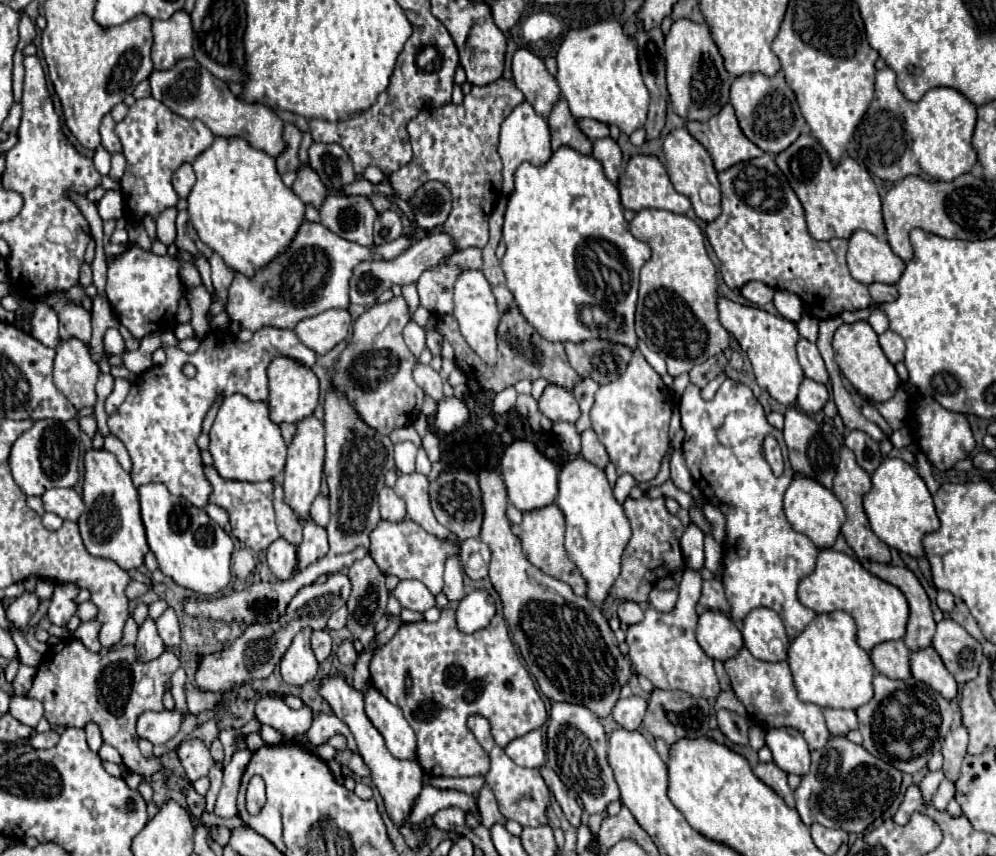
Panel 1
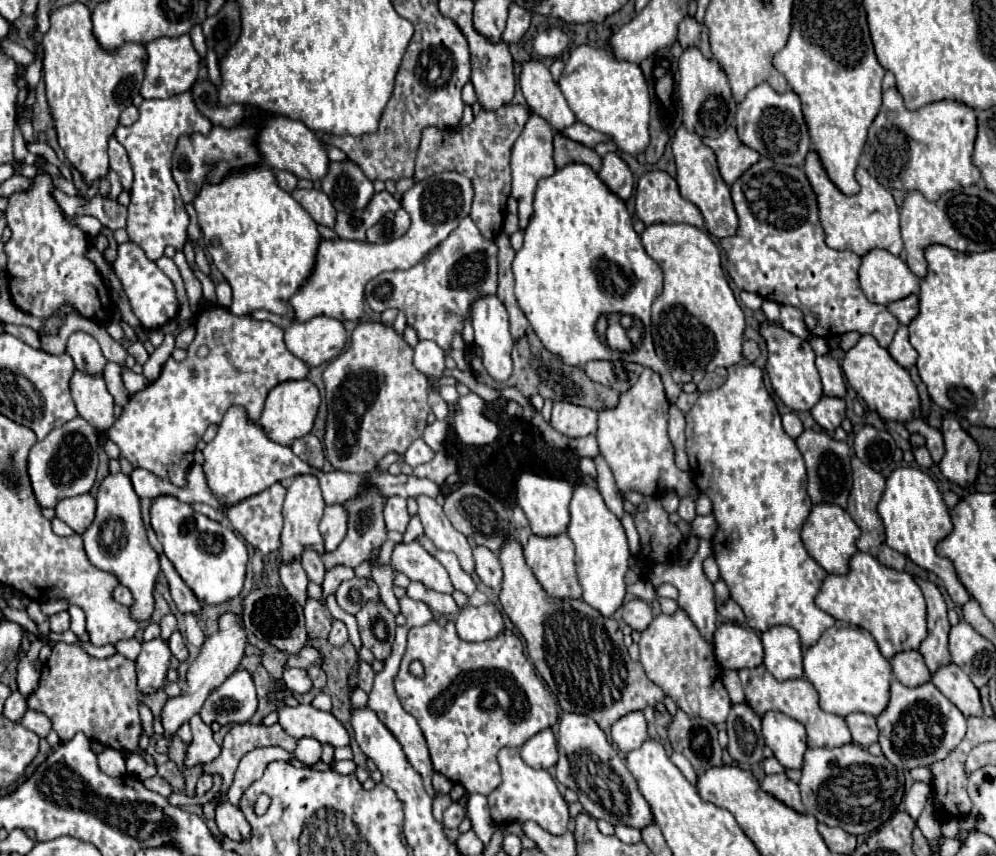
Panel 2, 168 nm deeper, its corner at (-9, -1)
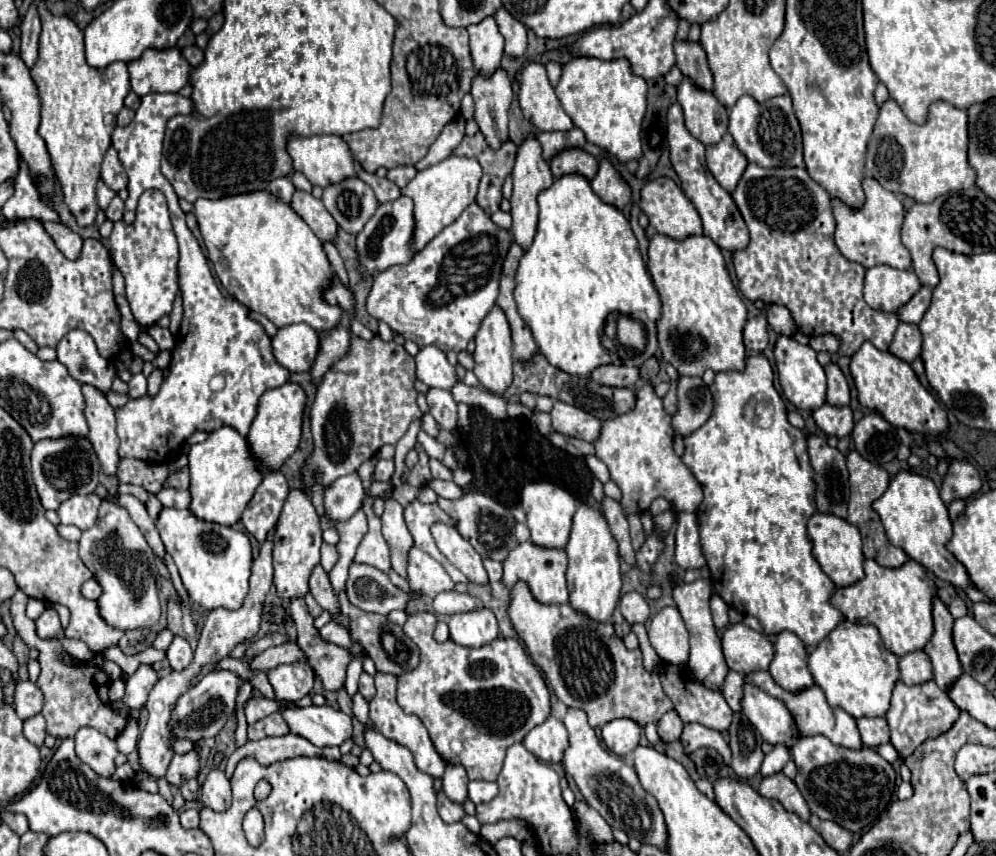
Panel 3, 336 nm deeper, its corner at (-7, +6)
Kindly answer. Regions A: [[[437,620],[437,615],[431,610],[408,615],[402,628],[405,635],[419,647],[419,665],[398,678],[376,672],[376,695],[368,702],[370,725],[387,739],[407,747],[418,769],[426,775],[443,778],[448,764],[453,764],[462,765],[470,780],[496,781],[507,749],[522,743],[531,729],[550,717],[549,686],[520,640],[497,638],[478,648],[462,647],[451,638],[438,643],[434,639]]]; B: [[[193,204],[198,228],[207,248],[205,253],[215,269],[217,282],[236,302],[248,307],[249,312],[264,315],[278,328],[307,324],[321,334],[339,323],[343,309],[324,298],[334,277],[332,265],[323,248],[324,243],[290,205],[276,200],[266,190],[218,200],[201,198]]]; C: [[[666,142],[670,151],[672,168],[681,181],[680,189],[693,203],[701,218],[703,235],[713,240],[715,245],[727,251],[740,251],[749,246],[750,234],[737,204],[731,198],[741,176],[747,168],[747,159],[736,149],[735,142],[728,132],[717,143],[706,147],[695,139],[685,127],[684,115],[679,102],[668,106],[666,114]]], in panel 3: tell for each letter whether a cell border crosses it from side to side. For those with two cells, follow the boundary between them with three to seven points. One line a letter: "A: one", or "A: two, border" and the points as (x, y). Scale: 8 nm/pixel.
A: two, border (398, 678), (396, 702), (405, 712), (414, 714), (420, 720), (434, 748), (448, 763)
B: one
C: two, border (706, 147), (705, 167), (729, 194)

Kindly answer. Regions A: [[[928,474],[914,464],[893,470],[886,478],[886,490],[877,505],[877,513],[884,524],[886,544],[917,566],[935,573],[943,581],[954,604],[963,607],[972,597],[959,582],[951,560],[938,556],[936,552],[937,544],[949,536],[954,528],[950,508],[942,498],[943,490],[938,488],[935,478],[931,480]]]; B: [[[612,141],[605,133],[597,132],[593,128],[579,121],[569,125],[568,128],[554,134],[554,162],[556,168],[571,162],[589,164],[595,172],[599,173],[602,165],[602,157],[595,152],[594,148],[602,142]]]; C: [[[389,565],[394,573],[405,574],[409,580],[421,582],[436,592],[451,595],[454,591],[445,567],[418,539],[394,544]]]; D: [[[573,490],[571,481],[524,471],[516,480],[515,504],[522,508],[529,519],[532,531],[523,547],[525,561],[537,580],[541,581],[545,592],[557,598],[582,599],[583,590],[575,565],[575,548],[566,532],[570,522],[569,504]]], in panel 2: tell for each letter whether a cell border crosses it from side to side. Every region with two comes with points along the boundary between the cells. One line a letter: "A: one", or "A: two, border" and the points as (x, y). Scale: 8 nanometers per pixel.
A: one
B: two, border (562, 133), (578, 141), (593, 149)
C: one
D: two, border (565, 531), (555, 535), (537, 535), (532, 533)

